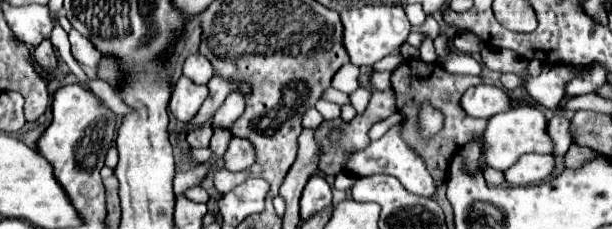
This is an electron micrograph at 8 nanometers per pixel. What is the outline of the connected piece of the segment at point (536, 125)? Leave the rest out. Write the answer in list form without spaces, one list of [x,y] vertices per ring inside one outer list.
[[[521,107],[521,109],[511,109],[509,113],[499,113],[493,115],[493,119],[487,125],[485,131],[485,159],[493,169],[509,169],[513,163],[517,163],[517,159],[525,153],[553,153],[553,141],[549,137],[549,133],[545,133],[547,129],[547,117],[535,109],[535,107]]]

